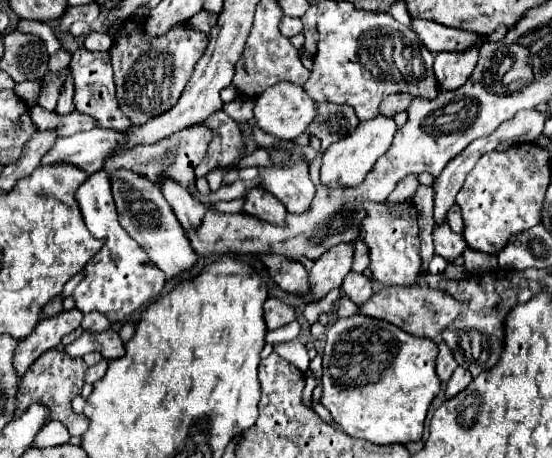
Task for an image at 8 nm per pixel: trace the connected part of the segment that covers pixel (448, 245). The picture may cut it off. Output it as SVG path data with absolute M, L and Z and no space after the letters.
M447 223L435 225L433 239L435 239L435 253L441 255L447 263L453 263L465 251L465 247L467 247L463 235L453 233Z

